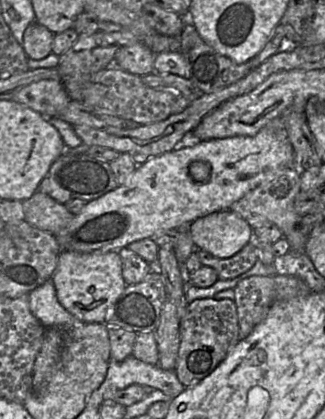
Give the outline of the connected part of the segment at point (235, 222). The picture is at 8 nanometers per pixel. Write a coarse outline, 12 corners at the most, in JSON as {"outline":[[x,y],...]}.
{"outline":[[230,210],[198,218],[189,233],[197,249],[232,257],[253,238]]}

